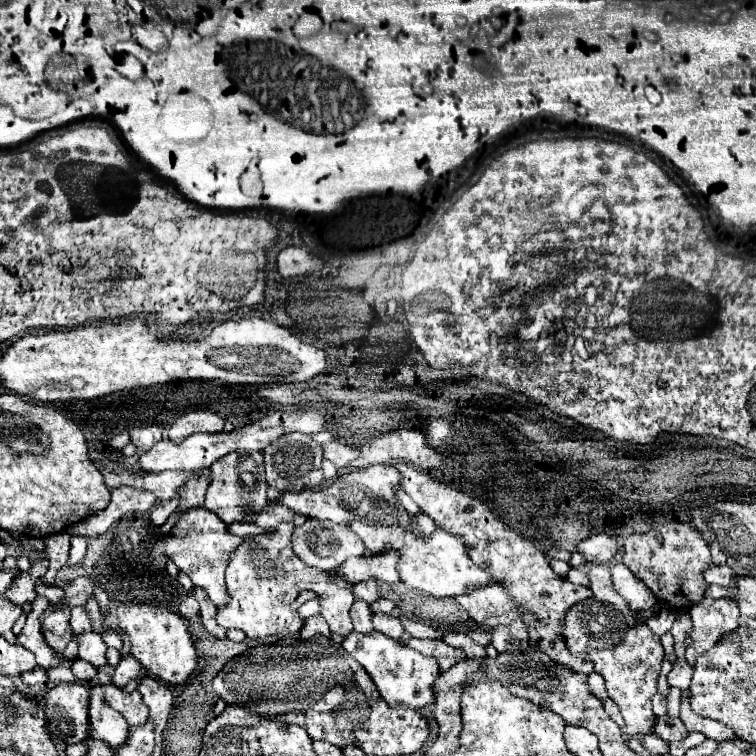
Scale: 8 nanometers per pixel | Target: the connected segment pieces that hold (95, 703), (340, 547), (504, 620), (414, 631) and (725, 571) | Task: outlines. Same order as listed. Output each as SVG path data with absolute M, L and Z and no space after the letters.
M100 684L90 688L90 724L90 736L108 742L114 750L118 750L120 744L124 744L128 738L128 724L124 716L104 700Z
M308 518L304 526L294 528L292 548L294 548L294 554L300 560L304 560L308 566L324 570L324 572L336 570L346 558L362 556L364 550L366 550L364 542L360 540L360 536L356 532L352 532L348 526L334 524L330 520L316 520L316 518Z
M492 582L454 596L454 600L458 600L458 604L462 604L462 608L466 608L466 612L472 616L472 620L476 620L486 630L494 630L500 624L508 626L512 620L522 618L520 608L508 600L504 588Z
M400 616L400 620L402 620L408 636L412 636L412 638L432 638L432 640L442 640L442 638L444 638L442 632L434 630L432 626L424 624L424 622L416 622L416 620L414 620L414 624L412 624L412 620L406 618L406 616Z
M712 566L708 572L704 572L704 578L710 584L736 588L736 572L730 566Z

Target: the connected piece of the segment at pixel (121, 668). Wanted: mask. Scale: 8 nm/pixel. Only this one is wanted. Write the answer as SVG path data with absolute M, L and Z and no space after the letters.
M124 656L120 658L120 664L116 666L116 674L114 674L114 684L118 688L124 688L130 680L138 680L142 678L146 672L144 672L144 666L140 666L140 662L132 656Z

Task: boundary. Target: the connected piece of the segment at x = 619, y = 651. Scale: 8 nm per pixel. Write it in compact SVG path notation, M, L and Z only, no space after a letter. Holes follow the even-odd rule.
M646 624L630 628L626 640L610 650L592 650L588 652L588 660L594 662L594 672L598 672L604 682L608 696L620 706L626 726L622 726L624 742L632 736L644 736L652 732L656 724L656 716L652 712L652 696L656 694L656 680L664 660L664 648L660 636L656 636ZM626 676L626 678L624 678Z

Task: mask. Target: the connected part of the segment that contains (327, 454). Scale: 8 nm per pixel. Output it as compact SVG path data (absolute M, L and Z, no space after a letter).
M332 441L323 445L323 457L335 464L336 468L347 467L352 460L357 458L360 450L342 444L339 441Z

